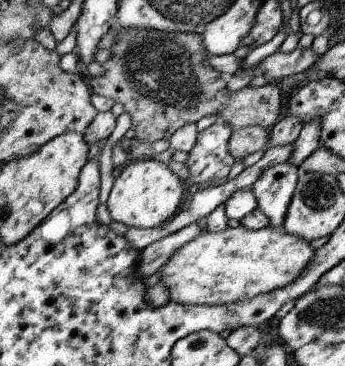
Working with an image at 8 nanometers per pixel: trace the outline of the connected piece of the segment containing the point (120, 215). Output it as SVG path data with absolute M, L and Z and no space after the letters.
M140 158L129 161L114 178L105 207L111 220L123 223L128 228L158 227L178 213L183 202L184 190L184 182L168 169L165 163L151 158Z

